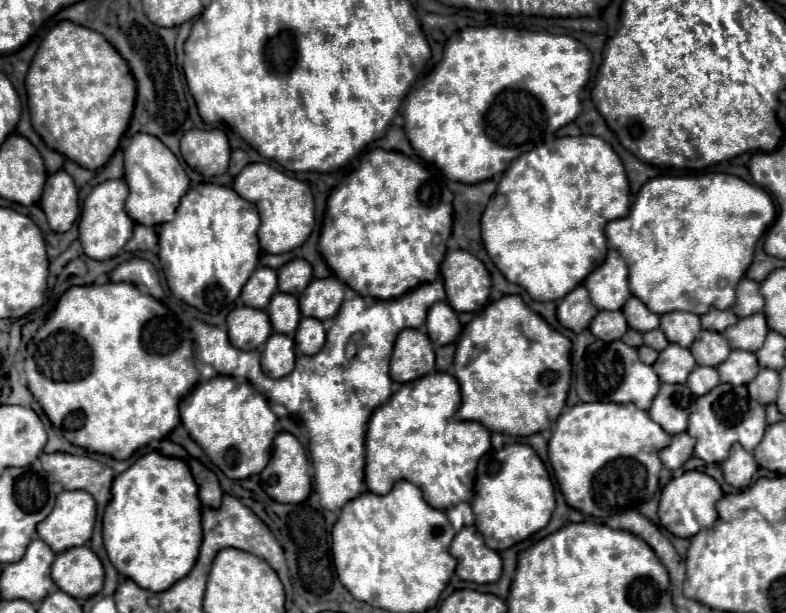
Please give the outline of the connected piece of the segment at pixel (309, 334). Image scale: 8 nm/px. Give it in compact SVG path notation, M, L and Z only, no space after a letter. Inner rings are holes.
M303 318L295 332L295 344L297 344L297 350L303 354L309 354L309 356L317 354L325 344L325 328L321 320Z

